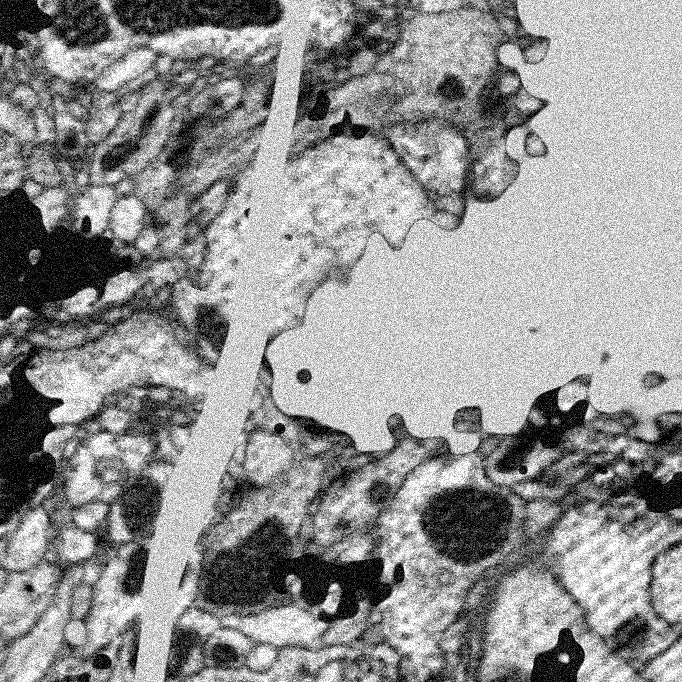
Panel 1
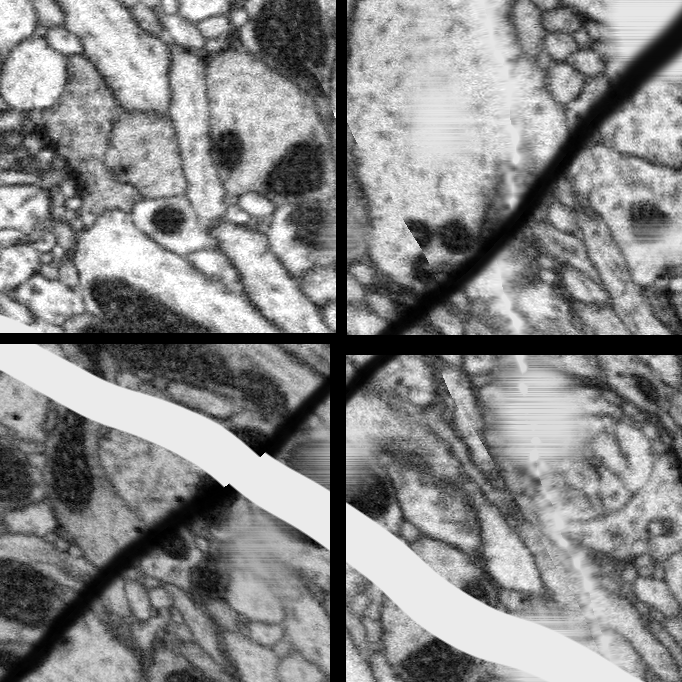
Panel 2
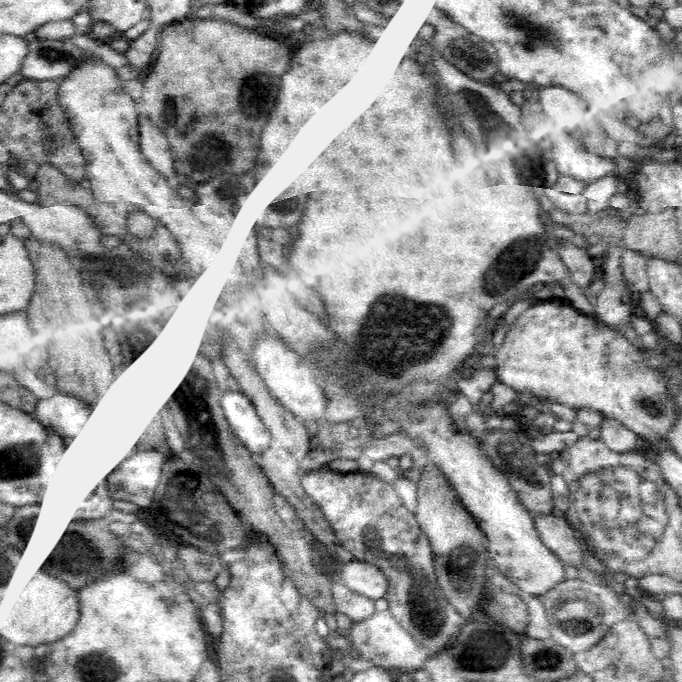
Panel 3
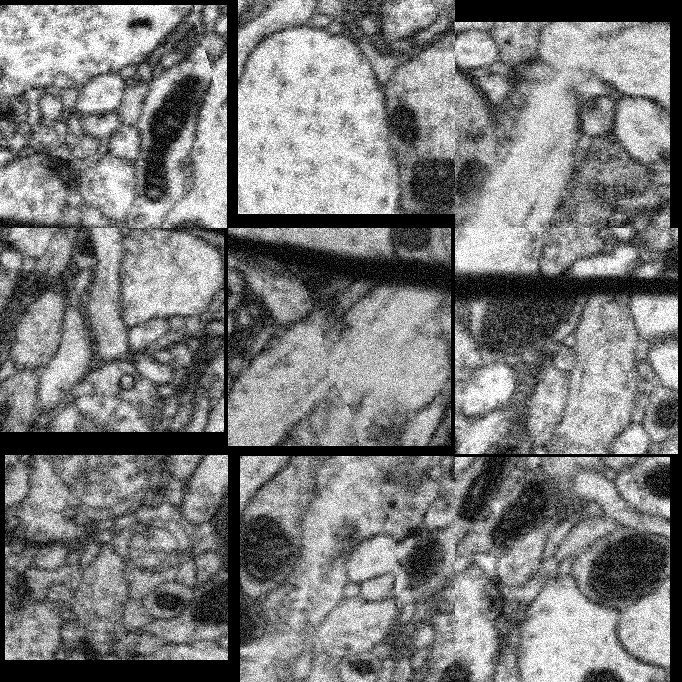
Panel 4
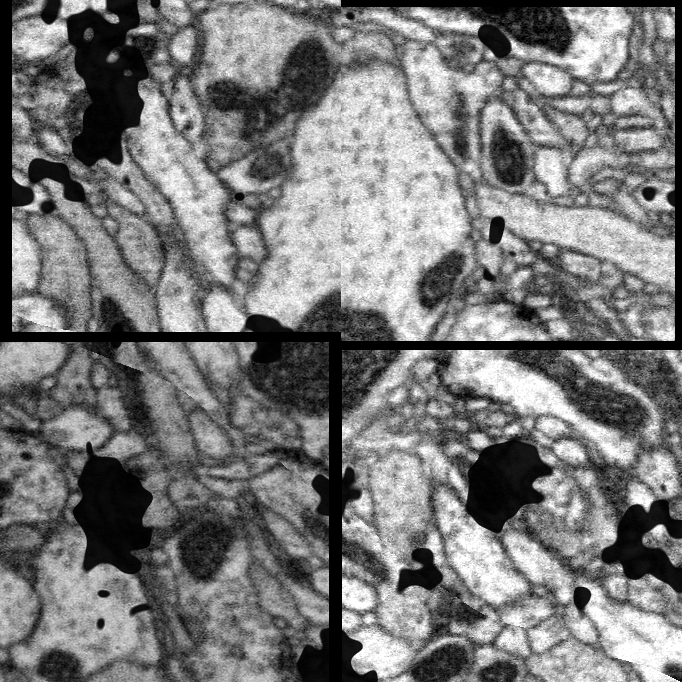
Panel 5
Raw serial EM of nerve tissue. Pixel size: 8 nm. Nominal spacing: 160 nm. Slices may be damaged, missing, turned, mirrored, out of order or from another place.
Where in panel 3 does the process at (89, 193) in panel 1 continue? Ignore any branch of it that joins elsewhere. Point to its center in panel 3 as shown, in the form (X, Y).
(572, 158)

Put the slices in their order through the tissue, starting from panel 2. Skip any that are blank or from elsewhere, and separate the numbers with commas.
2, 4, 3, 5, 1

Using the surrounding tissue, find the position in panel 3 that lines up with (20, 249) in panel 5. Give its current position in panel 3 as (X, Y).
(11, 258)

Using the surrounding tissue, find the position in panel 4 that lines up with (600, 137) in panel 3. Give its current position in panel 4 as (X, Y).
(86, 138)

